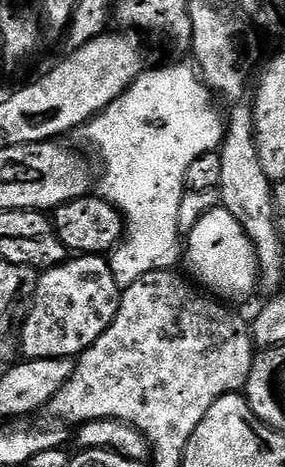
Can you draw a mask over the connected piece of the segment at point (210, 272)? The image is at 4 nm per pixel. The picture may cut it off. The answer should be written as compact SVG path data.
M222 206L211 208L204 213L191 232L186 233L185 264L186 260L191 267L190 275L212 297L223 302L245 299L254 290L255 279L261 271L259 257L255 254L255 246L248 238L247 231L241 226L241 222L237 222L237 218L233 218L233 214L229 214L229 210Z

